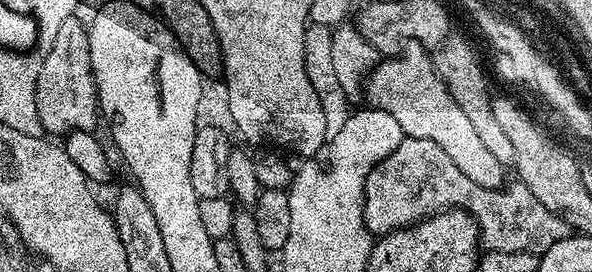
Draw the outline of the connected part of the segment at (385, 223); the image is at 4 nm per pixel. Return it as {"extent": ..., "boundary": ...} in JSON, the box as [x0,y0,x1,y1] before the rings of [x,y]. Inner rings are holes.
{"extent":[362,138,572,256],"boundary":[[[403,138],[393,153],[377,163],[366,178],[366,204],[362,207],[362,214],[366,217],[366,227],[370,230],[371,236],[381,237],[390,231],[399,231],[401,227],[410,227],[422,219],[437,215],[440,211],[451,209],[468,211],[477,221],[478,237],[486,251],[527,251],[541,256],[542,252],[556,245],[556,241],[565,239],[572,231],[556,213],[544,209],[544,205],[540,205],[540,201],[536,201],[536,197],[532,197],[532,193],[520,181],[514,181],[511,187],[506,185],[501,189],[476,185],[476,181],[464,177],[464,173],[460,173],[460,169],[452,165],[452,157],[448,157],[448,153],[444,153],[444,149],[440,149],[440,145],[436,145],[436,141],[431,139]]]}

